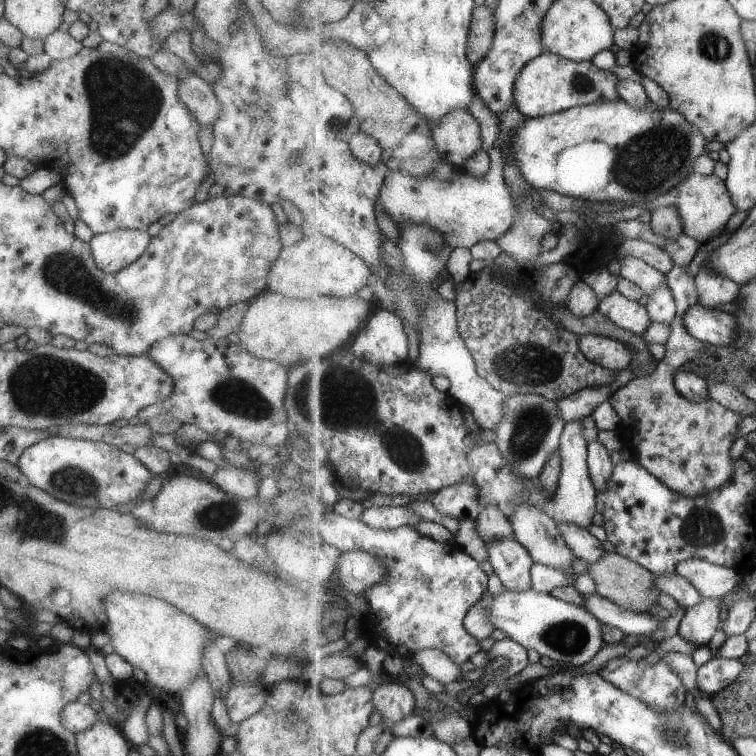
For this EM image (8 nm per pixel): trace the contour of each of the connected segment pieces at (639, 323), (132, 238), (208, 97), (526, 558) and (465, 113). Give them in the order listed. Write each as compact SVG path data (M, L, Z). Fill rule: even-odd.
M617 290L602 302L599 310L612 322L616 322L620 328L634 332L638 336L645 337L648 330L653 327L654 320L647 306L642 306L640 302L627 298Z
M117 229L95 235L89 246L98 269L107 274L116 274L140 258L151 241L148 232Z
M195 73L179 80L178 98L184 102L184 106L192 112L200 125L212 127L212 124L220 118L222 106L212 86Z
M498 538L485 542L488 558L495 573L508 588L528 590L533 588L533 567L536 564L530 550L518 538Z
M456 108L436 120L434 136L445 161L460 169L464 169L466 162L484 146L482 128L476 116L464 108Z

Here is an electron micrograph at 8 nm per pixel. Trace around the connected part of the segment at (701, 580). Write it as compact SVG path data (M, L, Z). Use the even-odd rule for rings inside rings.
M692 558L676 564L676 572L690 580L707 598L724 598L743 582L745 575L734 568Z

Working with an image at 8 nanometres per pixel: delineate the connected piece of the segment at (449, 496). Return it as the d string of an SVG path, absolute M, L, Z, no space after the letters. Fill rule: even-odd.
M468 476L464 482L442 488L432 496L434 506L441 512L459 520L478 521L482 509L482 490L476 480L472 482Z

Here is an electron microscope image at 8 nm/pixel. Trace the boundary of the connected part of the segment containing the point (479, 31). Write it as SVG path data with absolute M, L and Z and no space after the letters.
M484 5L476 8L470 41L468 42L468 56L478 65L484 62L488 52L494 46L496 38L496 21L494 8Z

